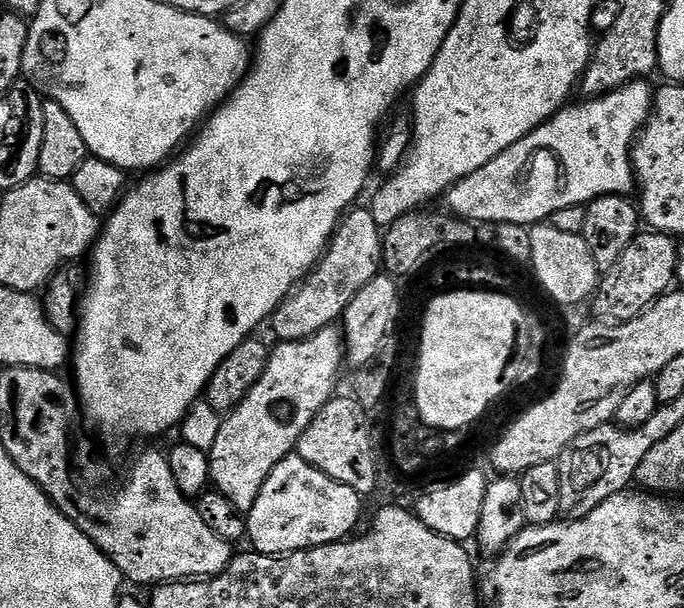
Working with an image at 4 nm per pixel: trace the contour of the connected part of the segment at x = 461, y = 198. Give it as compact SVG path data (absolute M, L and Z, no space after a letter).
M644 78L631 80L621 88L605 91L603 96L585 99L584 105L573 103L562 108L543 127L535 128L531 135L502 150L502 154L498 154L498 158L488 162L482 170L474 170L474 174L449 188L446 193L447 211L453 217L476 224L535 226L551 221L552 215L558 210L566 210L566 206L587 206L599 196L628 194L631 188L633 191L632 146L654 111L654 88L648 83Z

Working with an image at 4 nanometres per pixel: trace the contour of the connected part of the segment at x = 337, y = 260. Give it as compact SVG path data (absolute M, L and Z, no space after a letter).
M364 206L353 207L344 213L340 225L336 227L336 232L332 236L332 240L328 243L327 250L320 257L315 268L304 277L302 283L293 291L292 295L287 296L281 304L276 307L270 321L272 332L280 342L298 342L310 338L314 334L318 334L324 328L331 328L343 317L345 310L350 306L358 292L371 279L381 275L382 265L384 263L384 232L378 226L378 222L374 222L374 214L371 207Z

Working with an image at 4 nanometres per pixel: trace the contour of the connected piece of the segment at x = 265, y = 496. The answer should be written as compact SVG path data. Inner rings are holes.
M293 454L274 466L270 478L266 478L266 486L262 486L262 494L258 494L258 502L246 513L247 539L252 540L251 547L264 556L283 556L334 544L357 531L360 503L360 493Z

